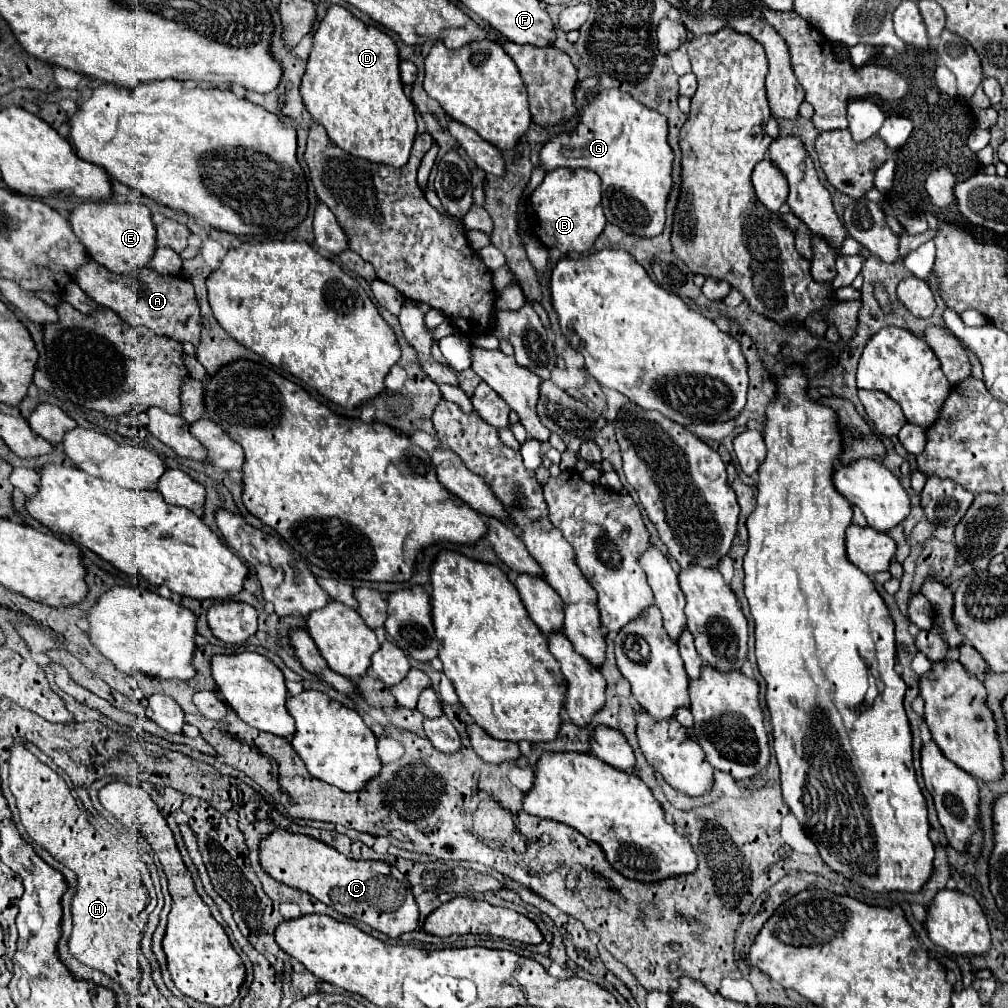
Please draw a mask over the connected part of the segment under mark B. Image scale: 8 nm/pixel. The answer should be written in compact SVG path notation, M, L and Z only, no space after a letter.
M555 169L547 173L543 183L529 197L529 209L531 209L531 225L539 241L549 249L559 249L563 255L585 253L587 249L591 249L591 245L605 227L605 215L601 209L601 179L597 179L597 175L589 169Z

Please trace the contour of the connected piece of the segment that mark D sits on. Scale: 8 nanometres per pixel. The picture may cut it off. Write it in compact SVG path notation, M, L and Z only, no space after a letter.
M331 5L327 9L313 35L313 49L301 79L301 97L311 117L325 127L329 139L343 151L393 167L403 167L409 161L411 145L417 135L417 123L415 107L403 93L403 83L399 77L399 49L381 29L365 25L339 5Z

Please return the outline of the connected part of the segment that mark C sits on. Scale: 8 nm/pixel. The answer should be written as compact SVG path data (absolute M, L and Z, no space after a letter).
M275 829L259 843L259 863L279 883L305 891L341 915L363 921L387 937L397 939L417 927L419 911L411 885L393 865L389 867L381 861L355 861L319 839L295 835L283 829Z

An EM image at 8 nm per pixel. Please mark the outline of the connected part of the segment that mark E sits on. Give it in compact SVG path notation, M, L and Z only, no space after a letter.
M85 201L71 209L69 225L89 257L113 273L129 273L145 267L155 251L155 225L151 221L151 211L141 203Z

